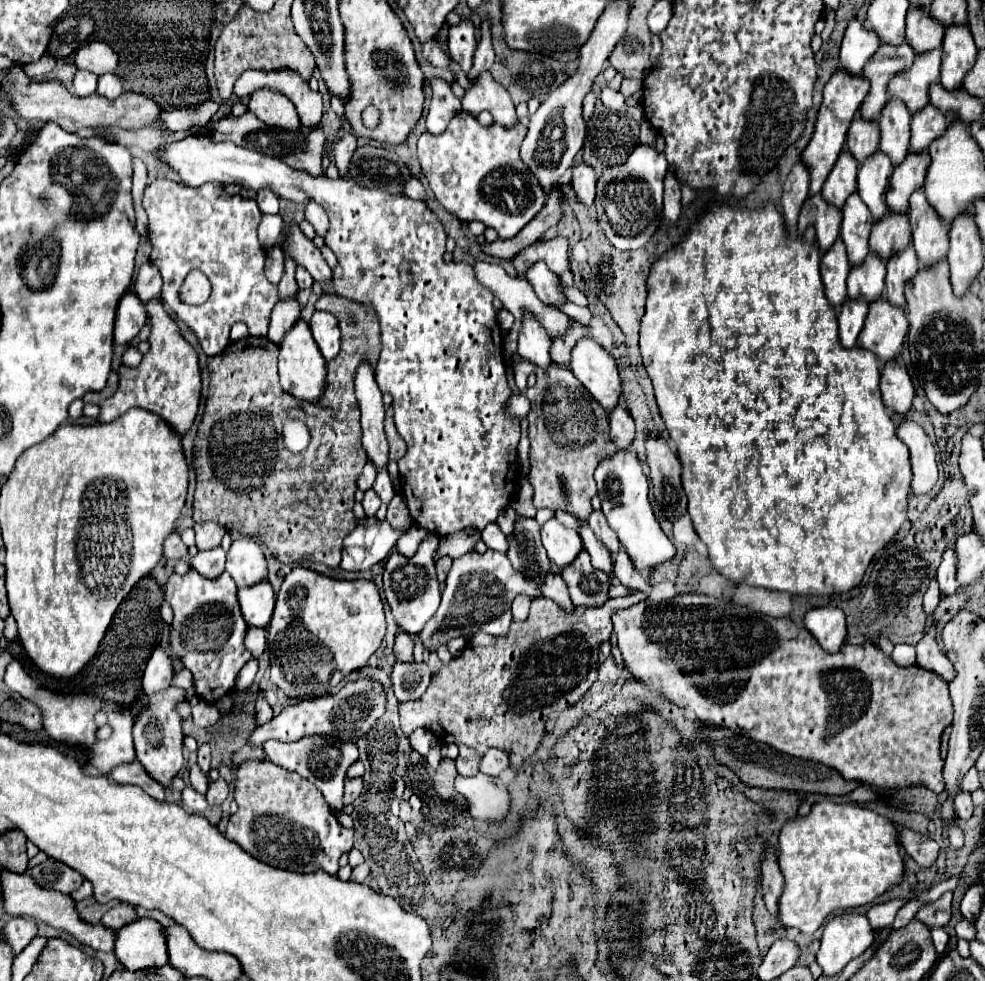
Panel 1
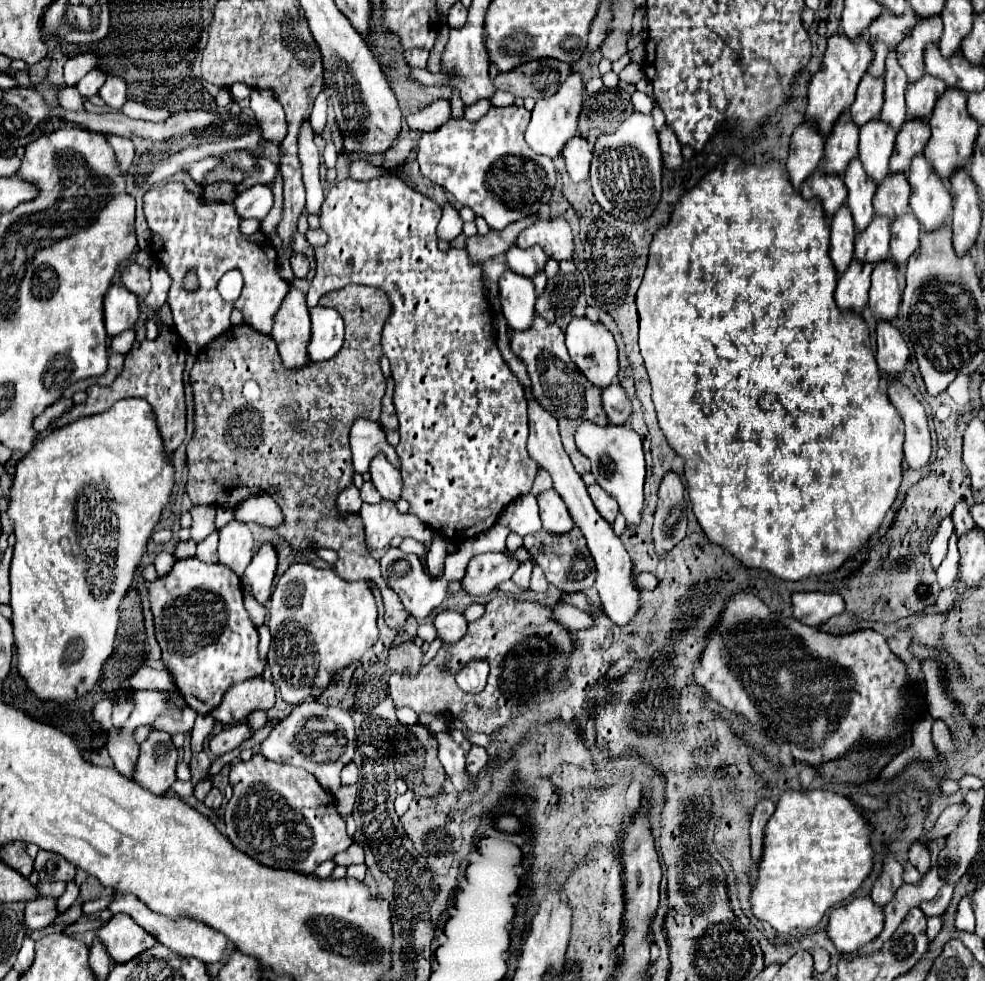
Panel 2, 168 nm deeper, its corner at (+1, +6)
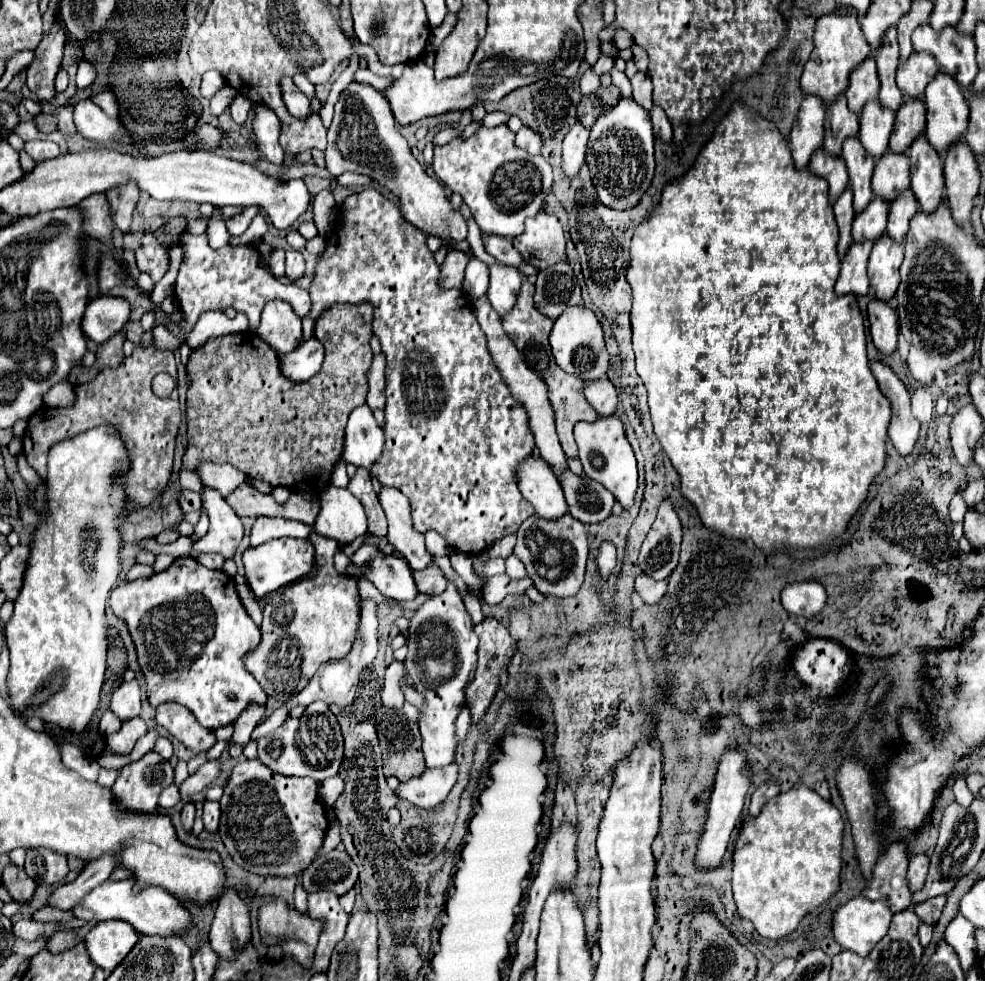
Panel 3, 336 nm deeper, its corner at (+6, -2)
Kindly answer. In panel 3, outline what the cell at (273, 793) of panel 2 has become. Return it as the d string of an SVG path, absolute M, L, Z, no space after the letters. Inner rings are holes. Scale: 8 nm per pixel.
M260 759L238 763L220 799L220 837L230 857L256 875L288 877L304 871L316 857L326 829L326 807L318 797L318 783L308 777L284 777L264 767Z

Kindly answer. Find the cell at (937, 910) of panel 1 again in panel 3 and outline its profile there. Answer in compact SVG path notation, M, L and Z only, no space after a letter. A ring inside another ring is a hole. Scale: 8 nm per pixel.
M940 895L940 897L934 897L934 899L928 899L924 903L918 903L914 905L914 913L928 925L936 925L940 915L942 915L942 909L946 905L946 895Z

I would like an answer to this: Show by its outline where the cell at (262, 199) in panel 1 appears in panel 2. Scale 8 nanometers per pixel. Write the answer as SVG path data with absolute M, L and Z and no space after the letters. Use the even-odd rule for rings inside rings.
M253 185L253 187L245 189L233 203L241 217L263 219L273 207L273 193L271 193L269 185Z

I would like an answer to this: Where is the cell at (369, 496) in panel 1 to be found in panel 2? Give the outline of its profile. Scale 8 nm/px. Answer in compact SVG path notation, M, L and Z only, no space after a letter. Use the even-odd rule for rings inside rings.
M365 481L365 483L363 483L363 487L361 487L361 497L363 497L365 503L379 503L379 501L383 501L381 495L379 495L379 491L375 491L375 487L373 487L371 481Z

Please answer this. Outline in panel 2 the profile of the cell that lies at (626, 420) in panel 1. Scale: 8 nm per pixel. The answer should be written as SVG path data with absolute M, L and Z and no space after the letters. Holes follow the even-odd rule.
M617 383L603 389L603 409L613 425L625 425L633 415L631 401L627 399L623 387Z

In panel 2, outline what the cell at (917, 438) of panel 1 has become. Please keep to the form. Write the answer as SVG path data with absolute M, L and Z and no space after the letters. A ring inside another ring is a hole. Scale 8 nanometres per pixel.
M893 381L889 385L887 395L905 423L905 443L903 443L905 463L911 469L919 471L919 469L927 467L929 459L931 459L931 437L929 437L925 409L913 397L913 393L897 381Z

